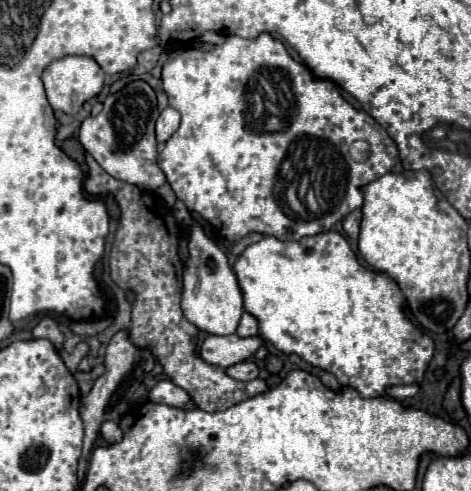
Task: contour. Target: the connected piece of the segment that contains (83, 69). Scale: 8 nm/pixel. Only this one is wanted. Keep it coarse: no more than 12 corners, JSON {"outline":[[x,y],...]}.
{"outline":[[63,57],[43,71],[55,113],[75,115],[105,73],[91,57]]}

